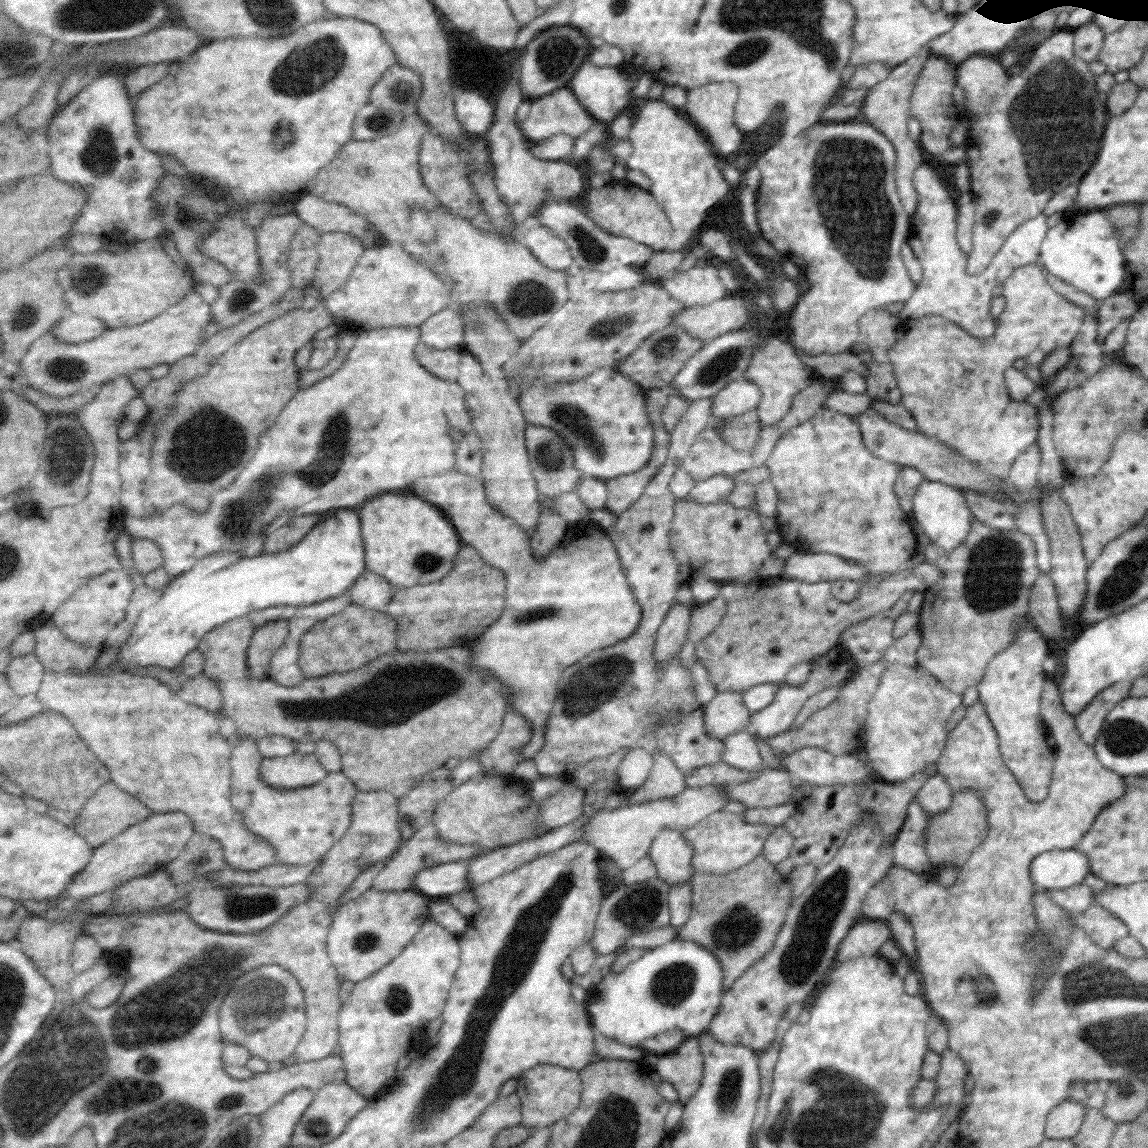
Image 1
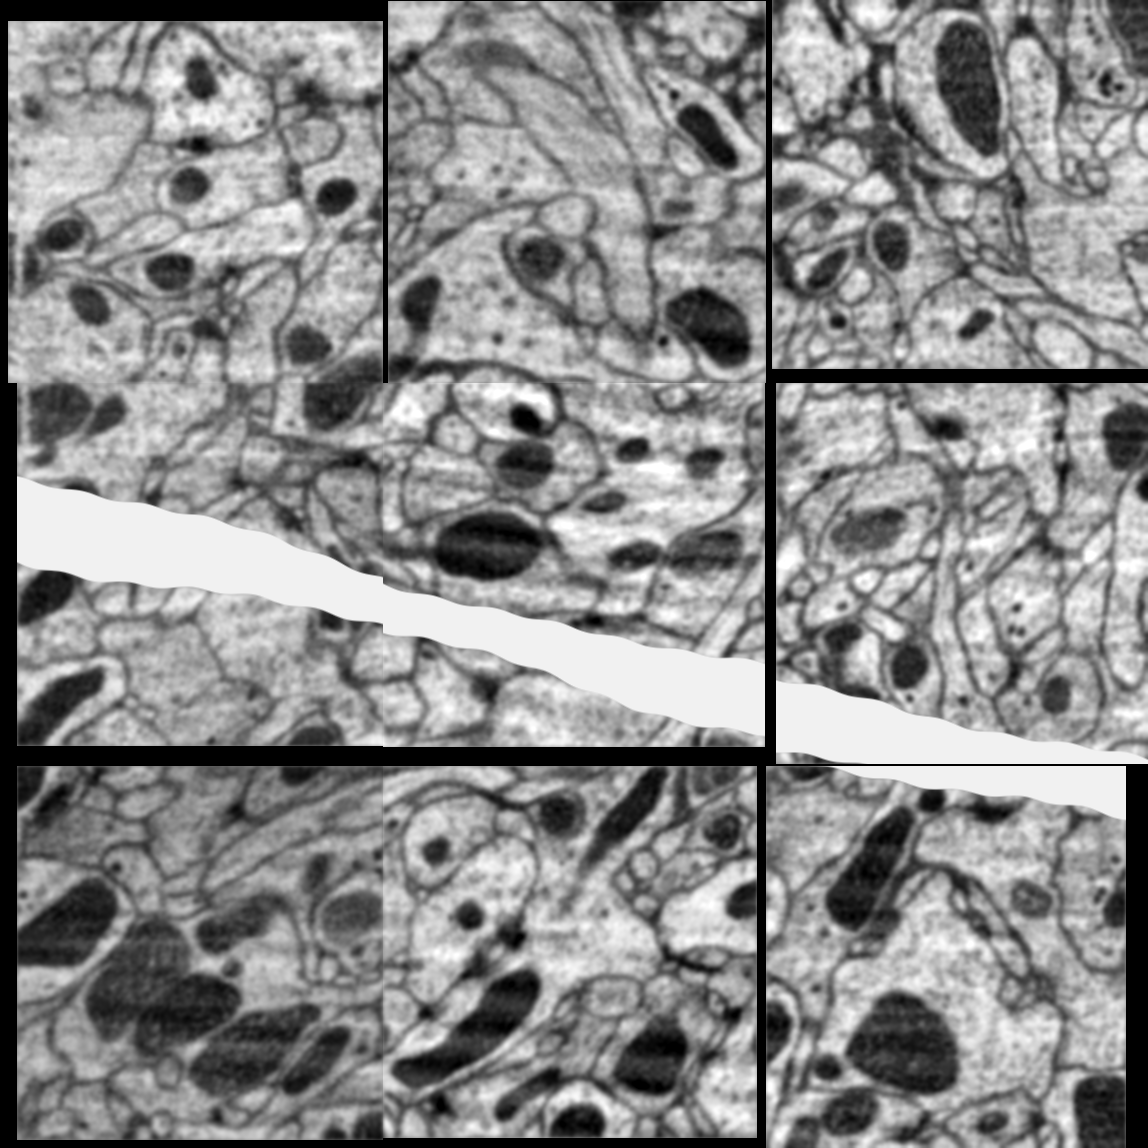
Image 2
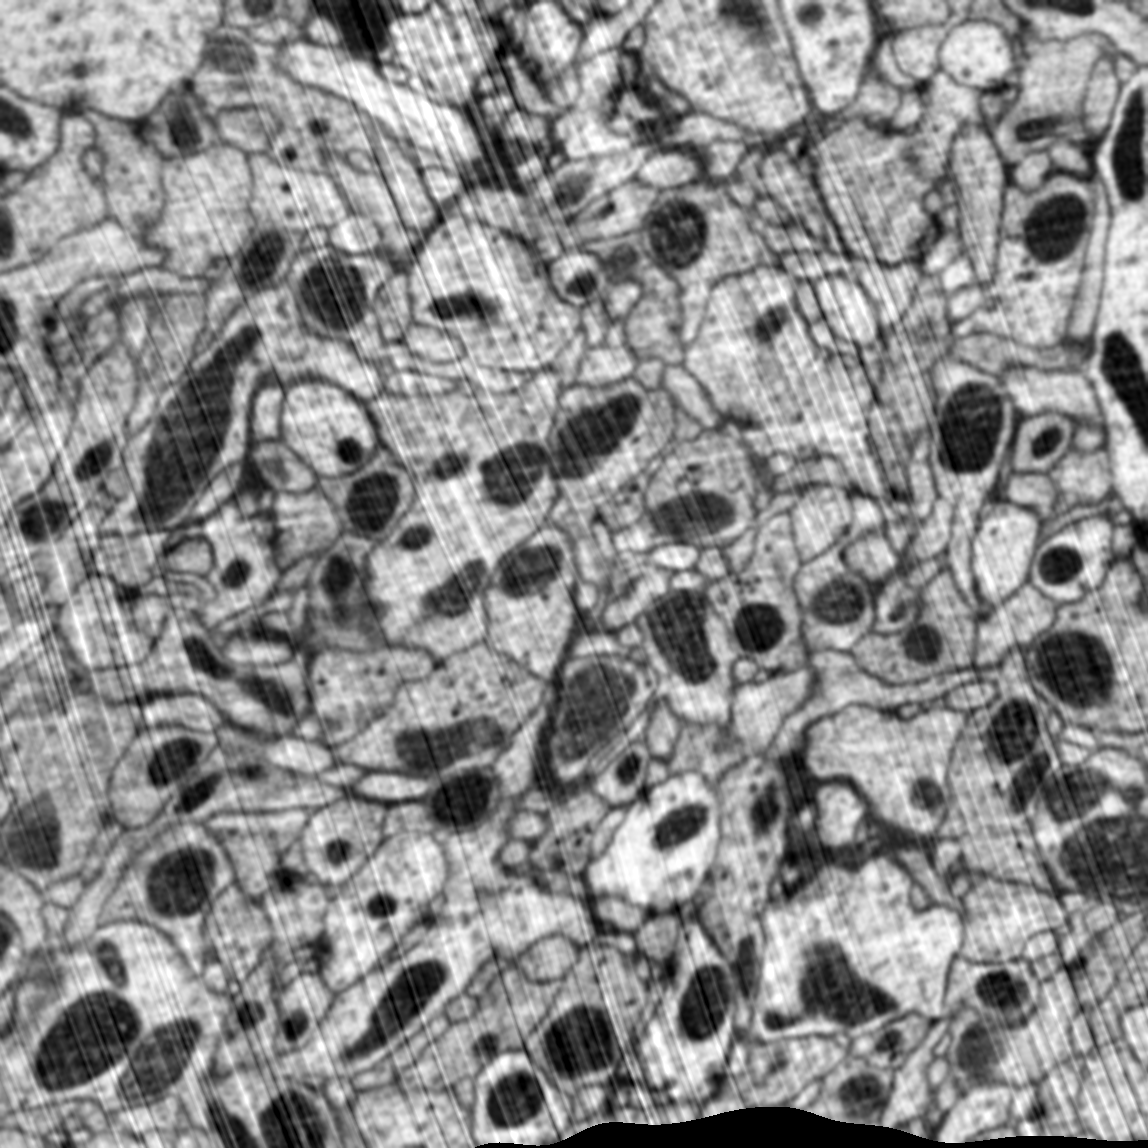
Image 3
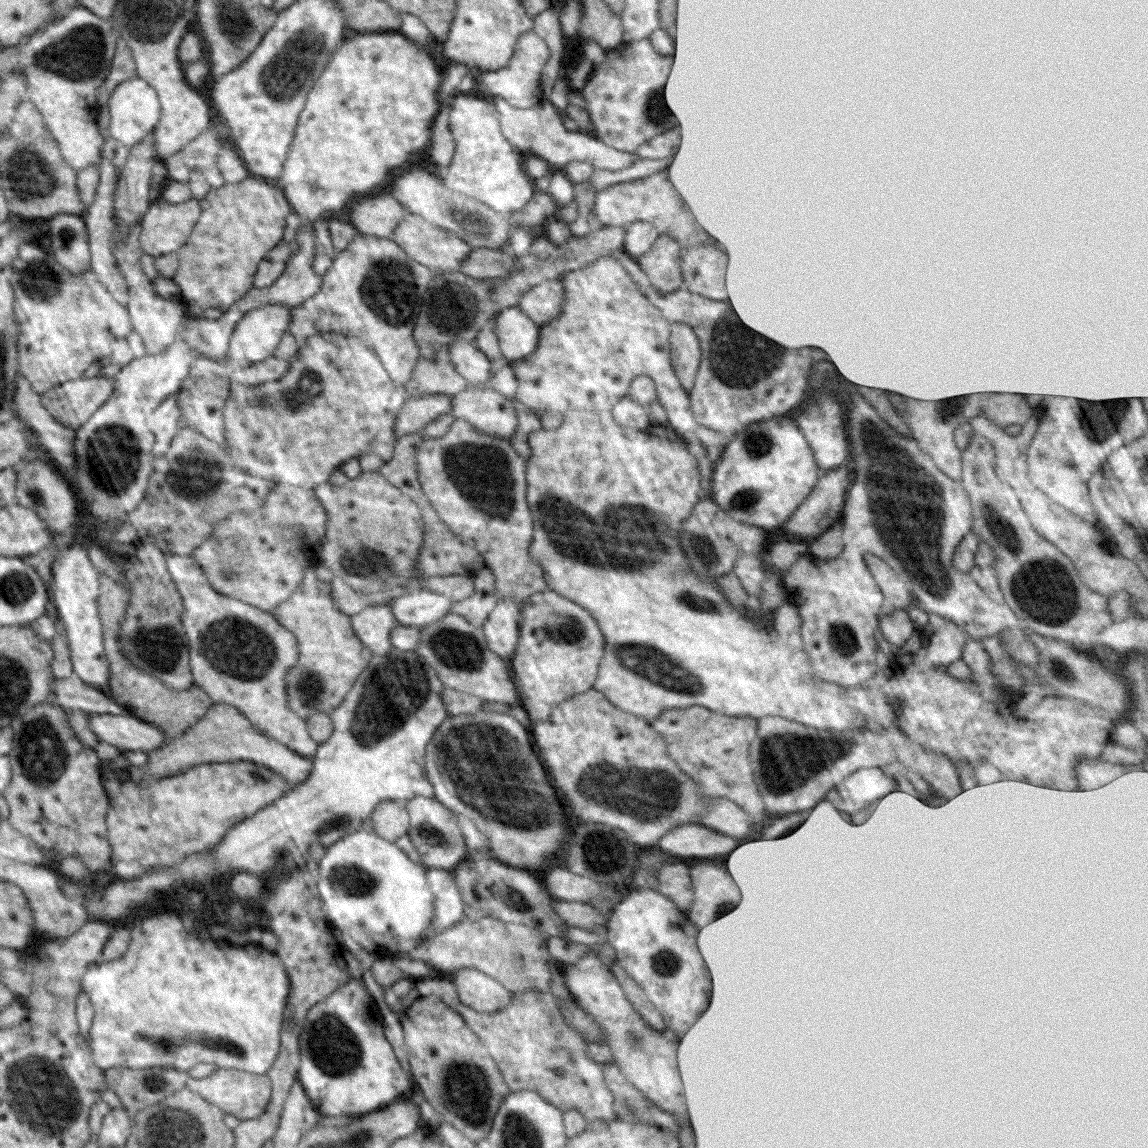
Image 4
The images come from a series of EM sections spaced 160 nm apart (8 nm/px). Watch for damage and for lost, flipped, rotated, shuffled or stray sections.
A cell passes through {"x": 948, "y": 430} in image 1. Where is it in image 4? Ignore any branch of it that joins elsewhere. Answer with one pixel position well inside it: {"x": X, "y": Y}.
{"x": 238, "y": 224}

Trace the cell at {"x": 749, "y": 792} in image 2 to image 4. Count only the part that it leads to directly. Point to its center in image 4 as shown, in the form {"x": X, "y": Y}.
{"x": 391, "y": 821}

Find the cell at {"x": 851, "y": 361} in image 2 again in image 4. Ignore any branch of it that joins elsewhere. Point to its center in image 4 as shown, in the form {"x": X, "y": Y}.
{"x": 489, "y": 410}

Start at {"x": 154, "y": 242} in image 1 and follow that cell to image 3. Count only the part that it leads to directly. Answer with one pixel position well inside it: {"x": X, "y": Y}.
{"x": 61, "y": 196}

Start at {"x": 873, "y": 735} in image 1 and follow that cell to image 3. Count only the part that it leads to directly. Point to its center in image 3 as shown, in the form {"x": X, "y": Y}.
{"x": 870, "y": 557}

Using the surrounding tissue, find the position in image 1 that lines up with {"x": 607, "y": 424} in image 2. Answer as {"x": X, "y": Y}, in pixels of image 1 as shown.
{"x": 495, "y": 544}

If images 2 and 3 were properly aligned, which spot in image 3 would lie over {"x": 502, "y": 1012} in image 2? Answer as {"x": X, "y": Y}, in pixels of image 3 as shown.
{"x": 420, "y": 993}

